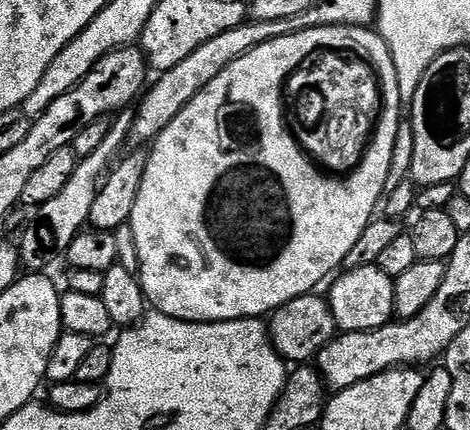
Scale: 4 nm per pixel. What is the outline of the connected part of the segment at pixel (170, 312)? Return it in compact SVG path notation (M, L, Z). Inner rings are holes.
M326 26L292 32L258 45L226 66L226 70L222 70L222 74L218 74L210 86L202 89L174 117L170 126L160 131L148 152L146 174L138 190L138 202L134 202L130 223L134 230L134 242L138 242L140 285L144 287L149 305L170 318L209 324L219 320L264 318L286 302L319 289L316 287L343 265L346 254L354 250L354 242L362 238L366 226L377 215L378 205L390 184L388 175L392 172L396 143L402 140L400 111L400 86L392 55L379 31L371 27ZM320 44L356 48L356 52L372 56L372 60L380 64L380 72L384 72L384 85L388 87L378 117L378 131L371 137L363 160L354 169L350 182L344 188L335 184L331 175L323 171L299 172L292 168L302 157L302 150L296 144L296 139L282 126L280 80L284 80L284 72L288 72L292 64L304 59L312 48ZM231 100L236 104L245 104L253 113L226 113L224 120L230 127L244 124L245 130L252 132L256 128L256 116L260 119L264 148L258 149L253 156L248 152L228 152L220 137L220 115Z

